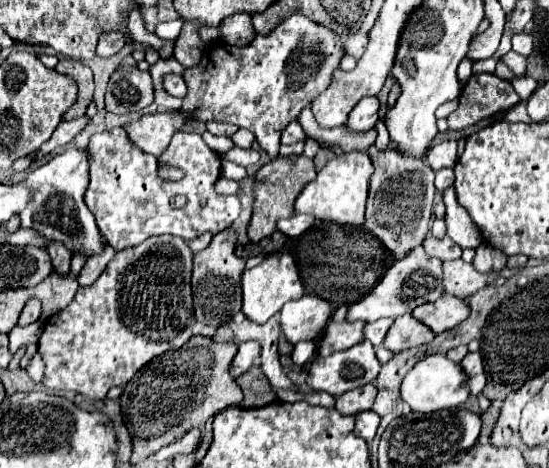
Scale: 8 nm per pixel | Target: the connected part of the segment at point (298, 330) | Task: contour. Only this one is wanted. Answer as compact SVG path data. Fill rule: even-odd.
M305 295L297 301L287 303L279 313L281 329L289 343L315 341L327 327L331 317L331 305L321 301L321 297Z

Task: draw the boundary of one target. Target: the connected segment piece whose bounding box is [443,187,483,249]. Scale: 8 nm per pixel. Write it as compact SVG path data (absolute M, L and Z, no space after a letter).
M449 187L443 193L443 201L445 201L446 214L445 223L447 227L447 235L461 247L471 247L477 249L483 243L483 237L477 229L477 225L473 225L473 219L469 217L469 213L455 201L453 195L453 187Z

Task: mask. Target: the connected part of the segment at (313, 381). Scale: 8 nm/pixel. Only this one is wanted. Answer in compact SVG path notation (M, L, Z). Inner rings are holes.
M363 341L363 343L359 343L359 345L355 345L347 351L337 351L331 357L317 357L311 363L311 369L309 369L309 375L307 375L307 385L313 391L327 391L327 393L339 397L347 391L353 391L353 389L363 387L365 383L373 381L377 377L379 369L381 369L381 363L375 357L373 345L369 341Z

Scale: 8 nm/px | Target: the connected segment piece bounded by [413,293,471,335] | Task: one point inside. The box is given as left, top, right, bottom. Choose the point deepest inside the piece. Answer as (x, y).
(447, 312)

